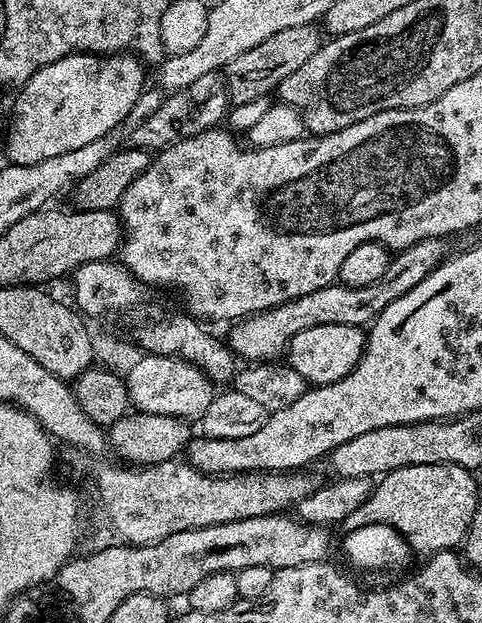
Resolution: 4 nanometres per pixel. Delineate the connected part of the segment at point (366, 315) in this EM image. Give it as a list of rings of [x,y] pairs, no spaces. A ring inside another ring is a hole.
[[[440,237],[431,239],[423,239],[421,242],[415,243],[405,249],[400,249],[391,259],[386,274],[379,282],[372,283],[370,286],[361,286],[352,288],[340,282],[334,282],[326,286],[323,290],[315,290],[306,296],[300,296],[294,300],[289,300],[286,304],[281,304],[278,308],[269,308],[265,312],[255,312],[245,319],[236,321],[232,325],[233,328],[227,335],[228,347],[233,349],[233,355],[245,362],[273,362],[278,359],[277,356],[286,351],[291,342],[291,338],[295,338],[295,334],[299,334],[299,330],[307,330],[310,326],[323,326],[330,324],[331,326],[355,326],[356,328],[370,325],[376,320],[377,315],[387,308],[396,298],[402,297],[408,290],[414,289],[415,286],[434,271],[435,268],[446,257],[446,244]]]

